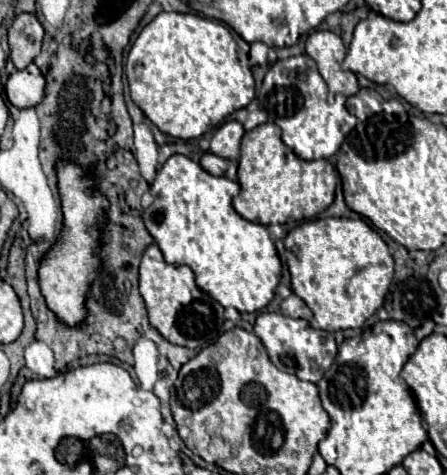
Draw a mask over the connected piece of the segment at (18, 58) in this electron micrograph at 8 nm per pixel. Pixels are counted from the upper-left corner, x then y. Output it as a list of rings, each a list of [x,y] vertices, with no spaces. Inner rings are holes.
[[[18,14],[8,28],[8,46],[10,46],[10,58],[14,66],[26,68],[40,52],[44,38],[44,28],[38,22],[34,14]]]

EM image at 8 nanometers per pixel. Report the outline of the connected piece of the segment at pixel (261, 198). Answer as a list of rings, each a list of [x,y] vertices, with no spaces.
[[[266,122],[244,134],[238,164],[240,194],[234,198],[234,210],[258,224],[288,224],[314,218],[334,200],[338,172],[328,160],[302,160],[282,140],[280,128]]]

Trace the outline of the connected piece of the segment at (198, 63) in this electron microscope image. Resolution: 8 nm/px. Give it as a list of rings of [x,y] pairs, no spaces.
[[[160,12],[136,38],[128,52],[126,76],[134,104],[146,118],[160,128],[160,132],[182,140],[196,140],[202,134],[218,128],[230,114],[248,106],[255,97],[255,81],[249,62],[249,52],[239,48],[229,28],[218,20]]]

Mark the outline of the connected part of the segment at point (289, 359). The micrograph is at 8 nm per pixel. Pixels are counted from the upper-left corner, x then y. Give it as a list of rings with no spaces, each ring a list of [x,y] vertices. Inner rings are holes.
[[[262,312],[254,322],[254,334],[262,340],[270,362],[282,372],[294,374],[300,380],[318,382],[334,362],[338,352],[332,332],[316,330],[306,320],[294,320],[294,318],[282,316],[280,312]],[[324,356],[326,356],[326,364],[324,364]]]

